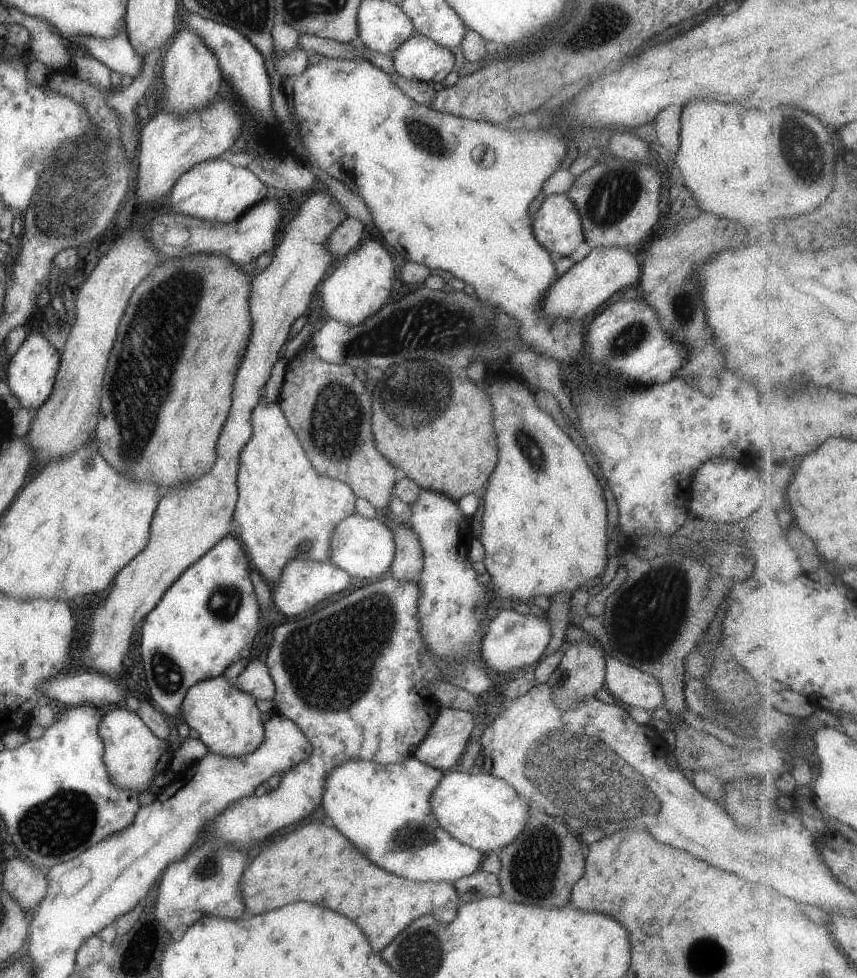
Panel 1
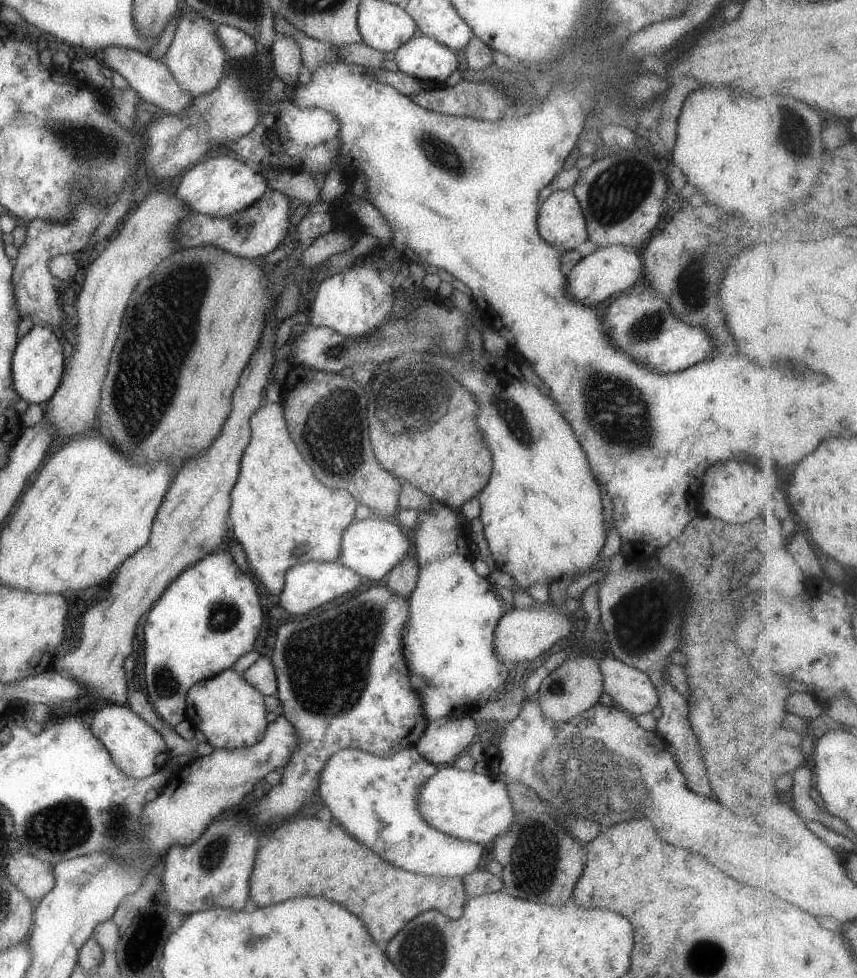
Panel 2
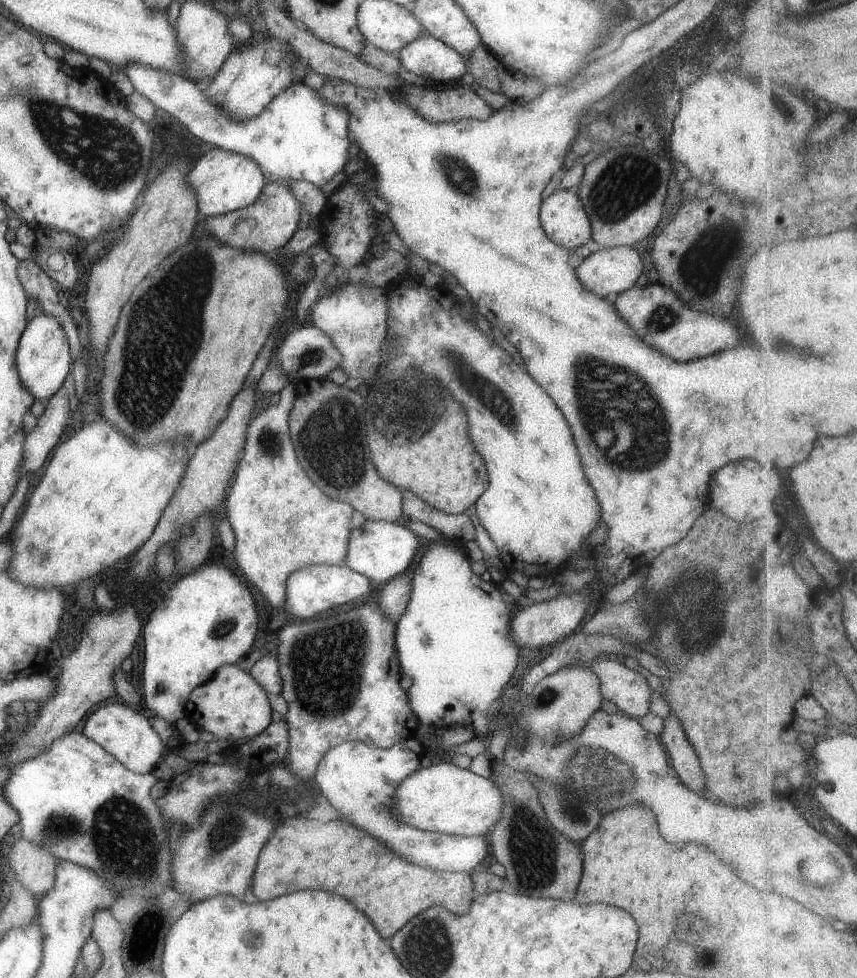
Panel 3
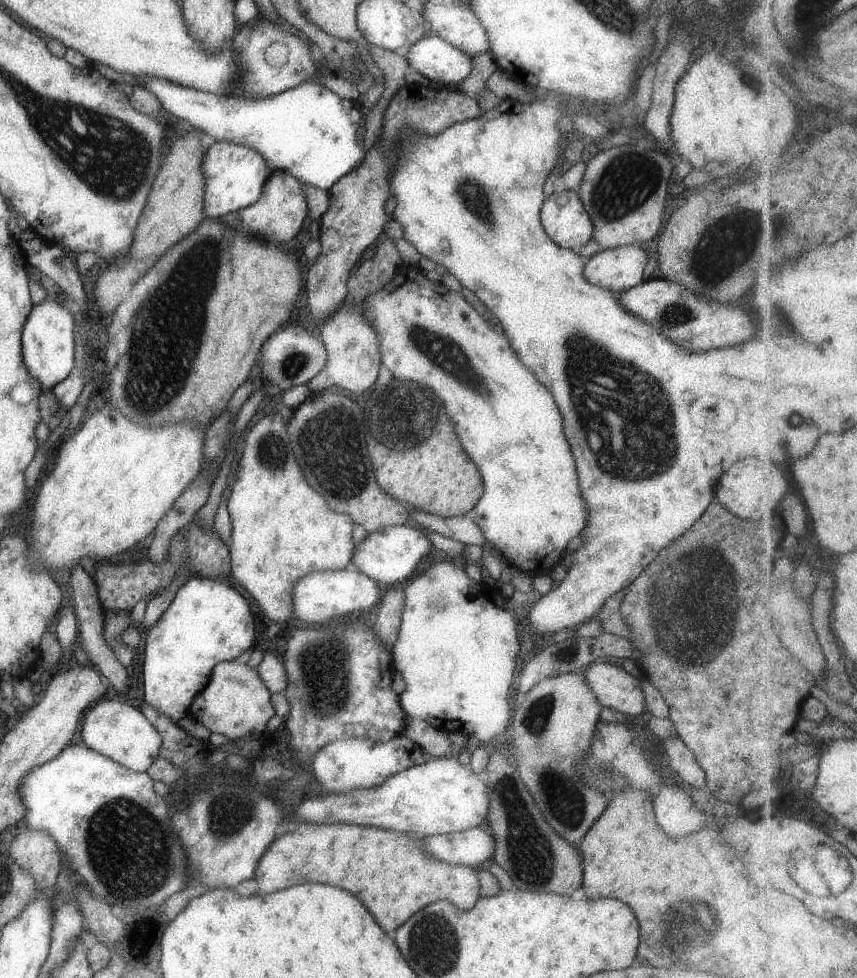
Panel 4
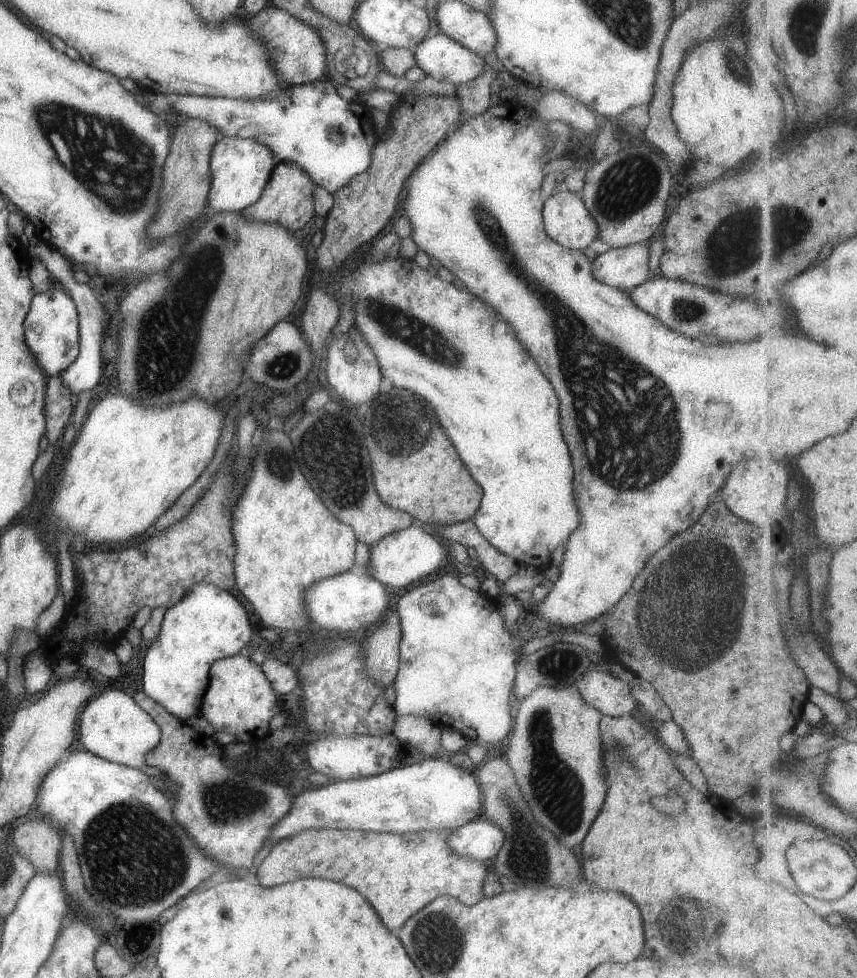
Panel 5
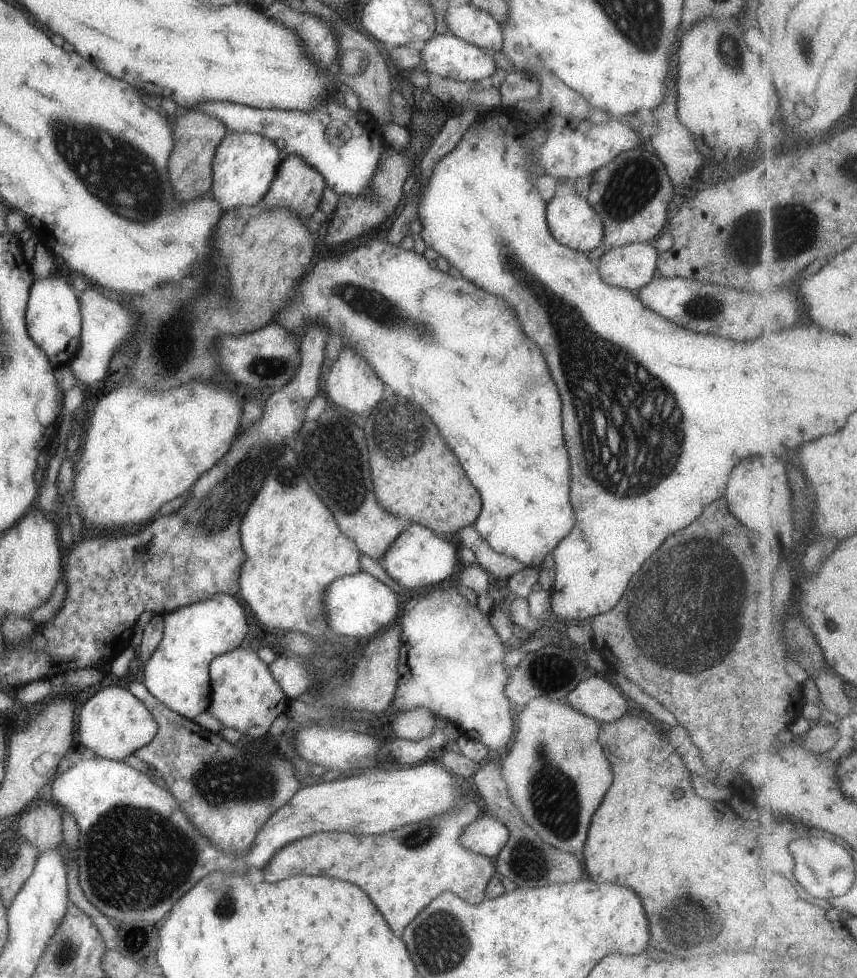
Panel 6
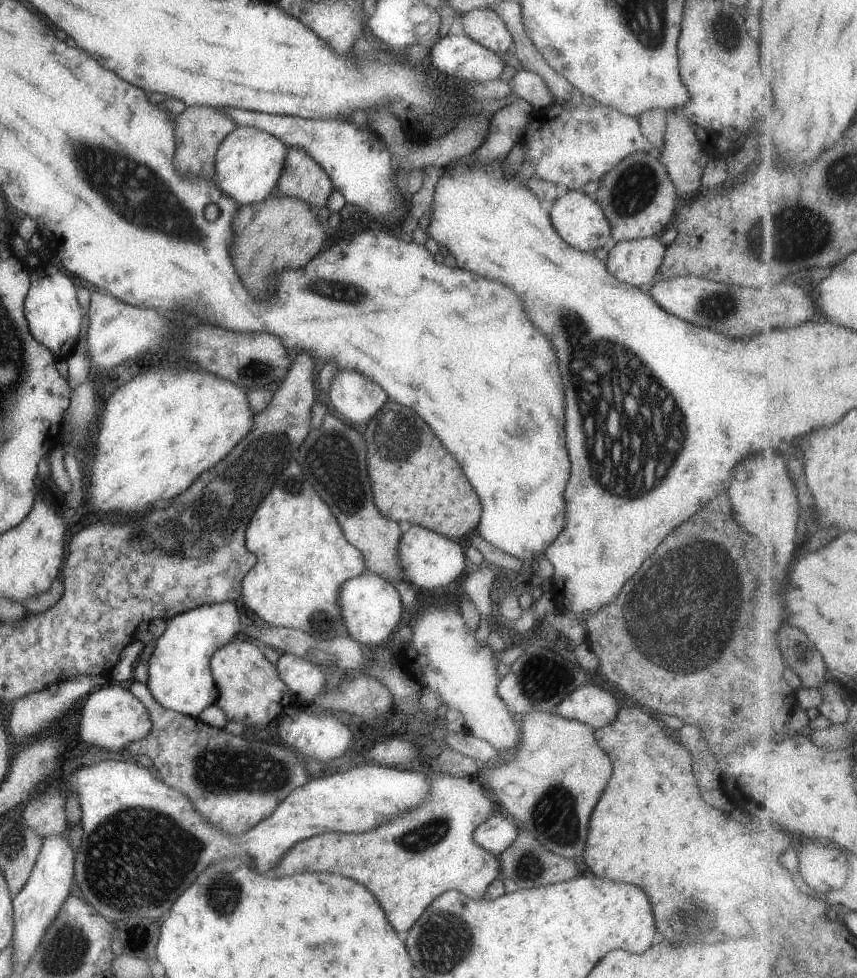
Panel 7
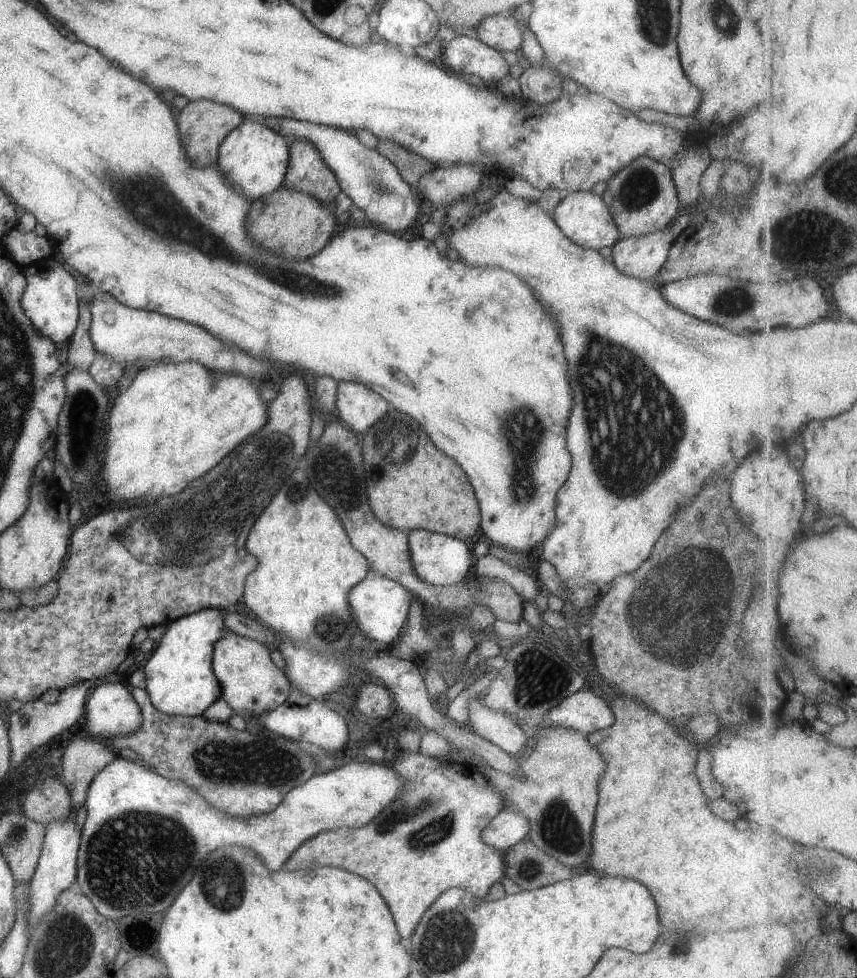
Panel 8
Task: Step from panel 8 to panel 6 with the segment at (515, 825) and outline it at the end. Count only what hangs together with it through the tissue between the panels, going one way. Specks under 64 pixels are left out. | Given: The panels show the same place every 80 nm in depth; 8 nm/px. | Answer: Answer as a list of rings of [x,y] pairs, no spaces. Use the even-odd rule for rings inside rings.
[[[488,815],[477,817],[461,831],[459,844],[471,853],[493,860],[506,843],[509,833],[505,825]]]

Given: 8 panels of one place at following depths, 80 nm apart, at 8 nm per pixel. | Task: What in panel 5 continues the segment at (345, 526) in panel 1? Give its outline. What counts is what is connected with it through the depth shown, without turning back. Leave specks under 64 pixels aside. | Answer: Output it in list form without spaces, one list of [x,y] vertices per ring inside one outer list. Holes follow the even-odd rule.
[[[409,525],[404,529],[382,536],[368,550],[367,568],[364,571],[379,581],[383,587],[405,588],[411,582],[419,582],[429,574],[437,572],[447,560],[447,552],[439,540],[424,532],[421,527]]]

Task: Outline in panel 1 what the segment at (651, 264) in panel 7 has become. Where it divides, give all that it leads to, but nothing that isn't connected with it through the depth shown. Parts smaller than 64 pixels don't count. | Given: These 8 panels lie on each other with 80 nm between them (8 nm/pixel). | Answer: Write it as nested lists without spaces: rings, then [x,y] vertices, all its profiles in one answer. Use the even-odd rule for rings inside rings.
[[[597,247],[550,284],[540,314],[552,319],[589,319],[598,309],[619,296],[622,288],[639,278],[639,264],[625,247]]]

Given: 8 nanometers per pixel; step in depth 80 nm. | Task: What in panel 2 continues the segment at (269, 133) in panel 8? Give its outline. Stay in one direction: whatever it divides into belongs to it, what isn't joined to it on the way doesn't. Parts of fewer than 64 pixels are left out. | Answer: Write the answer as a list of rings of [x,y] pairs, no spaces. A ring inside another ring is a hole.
[[[217,154],[201,158],[184,171],[174,195],[184,202],[189,212],[207,217],[228,217],[252,205],[267,189],[263,176],[250,165],[233,154]]]

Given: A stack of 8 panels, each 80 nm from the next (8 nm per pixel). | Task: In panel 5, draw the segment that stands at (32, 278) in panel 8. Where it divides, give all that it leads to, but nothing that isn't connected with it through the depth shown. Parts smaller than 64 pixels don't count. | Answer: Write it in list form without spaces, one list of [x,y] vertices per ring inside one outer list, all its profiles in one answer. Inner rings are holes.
[[[51,286],[46,292],[35,293],[23,326],[25,344],[48,378],[61,374],[75,360],[78,353],[78,314],[64,289]]]

